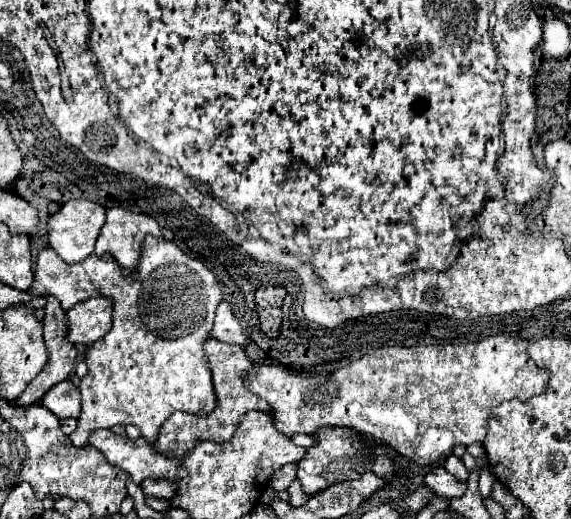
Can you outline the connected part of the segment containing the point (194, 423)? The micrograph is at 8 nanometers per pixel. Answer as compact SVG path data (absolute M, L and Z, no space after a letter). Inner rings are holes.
M215 338L205 340L203 350L207 354L209 360L209 368L213 374L213 388L215 388L215 396L217 396L217 404L213 408L213 412L209 412L207 416L203 414L189 414L189 412L173 412L161 426L161 434L159 440L155 444L159 444L159 448L163 448L163 452L179 452L179 456L183 456L183 452L187 448L191 448L191 444L195 444L195 440L215 440L215 442L223 442L229 440L241 420L241 416L247 410L261 410L271 414L269 404L259 396L255 396L253 392L247 390L245 382L247 376L251 372L255 372L255 362L245 354L245 350L239 344L225 344L219 342Z

